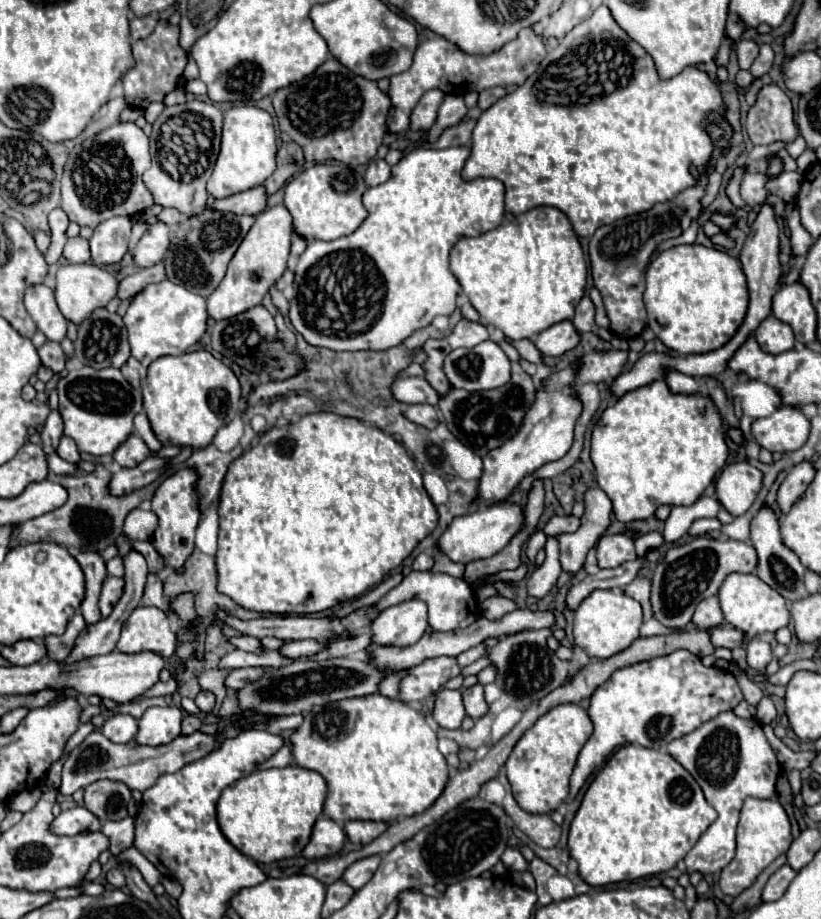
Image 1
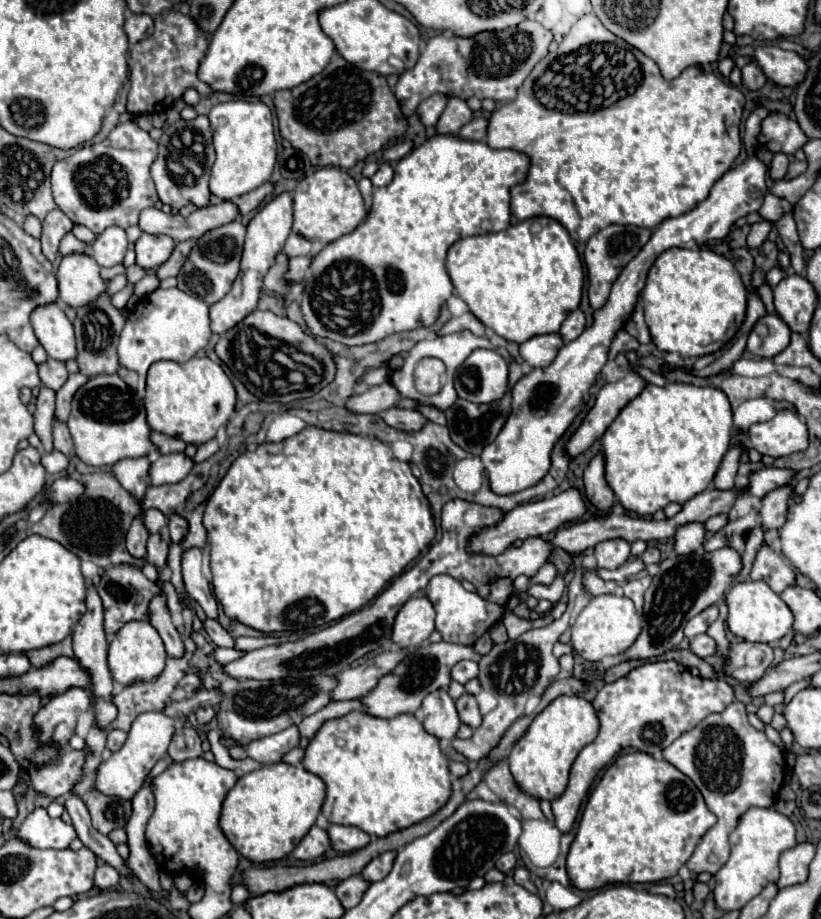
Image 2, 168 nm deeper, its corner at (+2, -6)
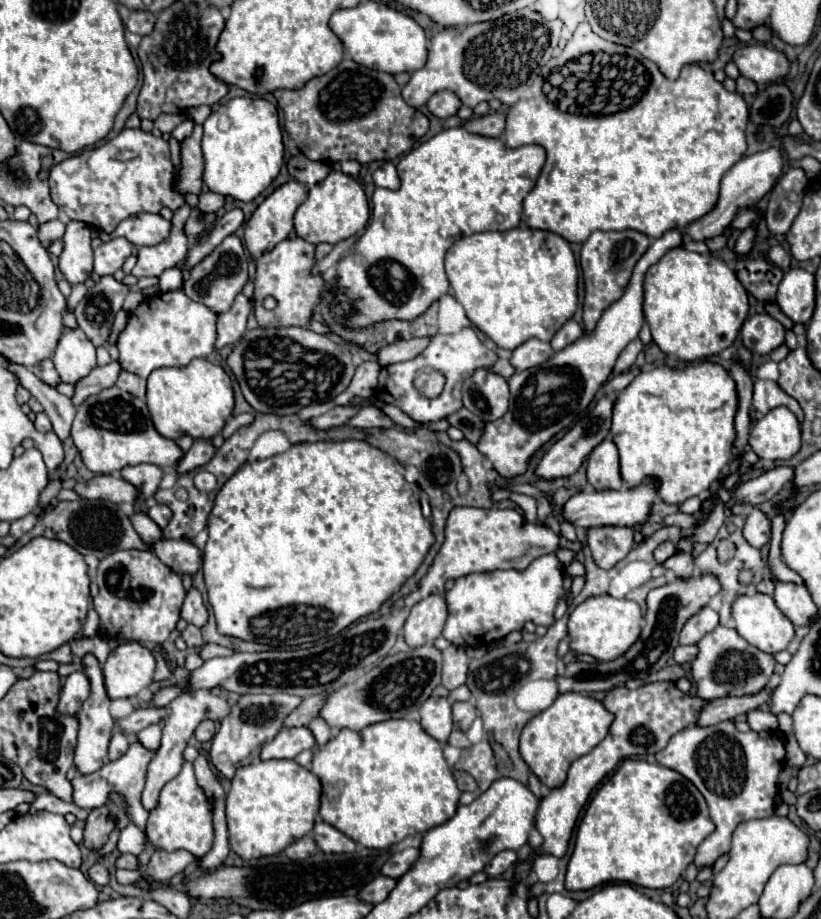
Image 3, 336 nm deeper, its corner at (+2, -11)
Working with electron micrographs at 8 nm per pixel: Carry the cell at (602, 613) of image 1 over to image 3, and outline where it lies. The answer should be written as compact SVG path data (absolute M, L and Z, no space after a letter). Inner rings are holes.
M610 595L588 597L570 613L568 621L570 649L576 653L592 655L600 661L612 661L624 655L634 645L640 631L642 631L642 611L638 603L628 599L616 599Z

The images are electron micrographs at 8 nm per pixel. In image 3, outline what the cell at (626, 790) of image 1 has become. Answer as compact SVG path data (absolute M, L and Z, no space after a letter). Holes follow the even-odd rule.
M626 759L592 797L576 833L574 853L566 871L566 889L580 891L604 883L634 883L648 889L666 889L694 861L696 847L714 831L702 793L680 773L644 759Z

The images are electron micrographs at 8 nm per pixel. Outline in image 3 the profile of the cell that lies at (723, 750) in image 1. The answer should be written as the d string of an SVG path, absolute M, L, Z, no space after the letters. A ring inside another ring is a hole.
M722 721L712 727L682 729L660 753L656 753L656 761L690 779L710 807L710 819L714 821L716 831L710 833L698 847L694 859L698 869L714 865L720 855L730 851L730 839L738 823L774 815L778 773L784 765L784 757L786 751L780 733L772 733L762 739L754 731L736 731L732 721Z

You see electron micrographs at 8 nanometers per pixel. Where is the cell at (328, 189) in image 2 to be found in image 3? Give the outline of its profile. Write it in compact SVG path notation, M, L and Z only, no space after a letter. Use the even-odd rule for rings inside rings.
M332 171L324 181L310 187L308 199L298 207L294 215L294 229L308 243L336 245L362 231L368 219L370 219L370 207L362 185L354 177L344 175L342 171Z

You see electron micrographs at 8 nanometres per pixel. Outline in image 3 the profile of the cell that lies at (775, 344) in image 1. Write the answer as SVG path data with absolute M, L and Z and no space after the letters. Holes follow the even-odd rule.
M768 313L752 315L742 325L742 343L754 355L768 355L784 343L784 327Z

